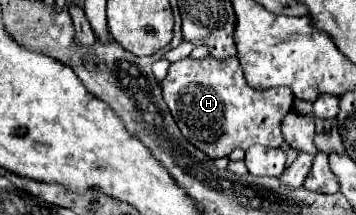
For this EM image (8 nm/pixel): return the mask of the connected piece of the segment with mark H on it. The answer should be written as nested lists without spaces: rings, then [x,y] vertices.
[[[208,56],[202,60],[184,58],[172,62],[166,78],[162,80],[162,94],[180,132],[212,160],[228,156],[234,148],[248,150],[254,144],[278,148],[284,142],[280,122],[292,108],[294,100],[292,90],[284,86],[262,92],[252,90],[246,84],[242,68],[234,56],[228,60]]]

